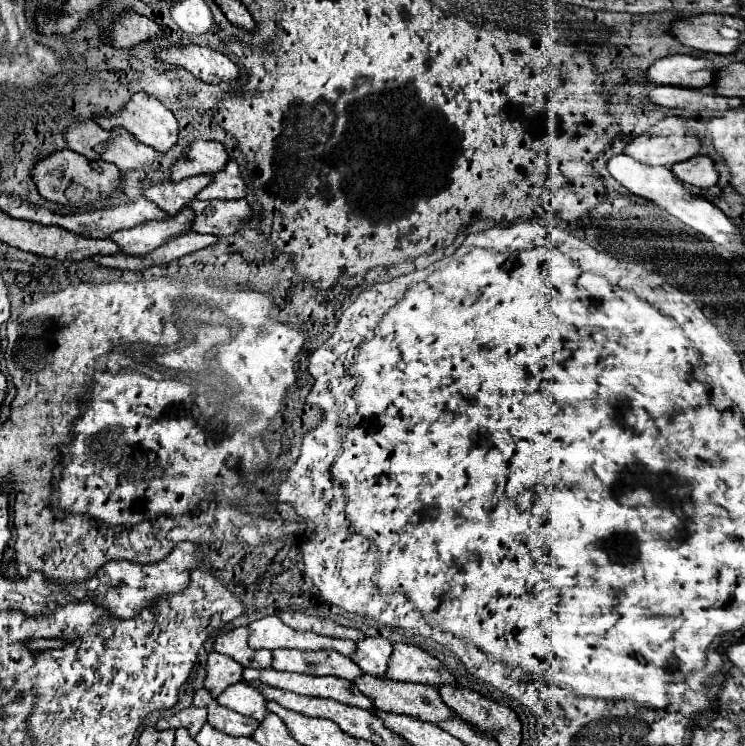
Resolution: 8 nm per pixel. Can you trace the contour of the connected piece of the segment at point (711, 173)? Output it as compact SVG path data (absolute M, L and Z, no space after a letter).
M702 155L672 165L672 173L678 181L692 185L696 189L708 189L718 181L718 173L714 169L712 159Z

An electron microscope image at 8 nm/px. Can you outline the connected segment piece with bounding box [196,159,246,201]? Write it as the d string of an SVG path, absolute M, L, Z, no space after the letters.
M230 159L230 163L220 171L220 175L214 175L212 187L206 187L200 191L196 199L210 201L210 199L244 199L246 197L246 183L242 181L238 163Z

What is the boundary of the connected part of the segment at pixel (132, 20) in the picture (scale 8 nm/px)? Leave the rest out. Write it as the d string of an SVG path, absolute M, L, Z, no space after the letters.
M126 13L110 25L108 39L112 39L112 45L116 49L132 49L144 41L152 41L154 37L162 37L162 35L164 35L162 27L152 19L136 13Z

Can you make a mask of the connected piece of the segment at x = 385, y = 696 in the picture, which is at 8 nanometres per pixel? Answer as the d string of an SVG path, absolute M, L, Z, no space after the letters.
M364 675L364 679L358 679L356 687L364 695L372 695L376 709L382 713L408 715L408 717L414 717L414 719L420 719L426 723L434 723L434 725L454 717L454 711L448 705L444 705L444 701L440 699L440 693L434 687L424 687L424 685L416 685L416 683L396 683L396 681L378 683L378 679L372 679L372 675Z

